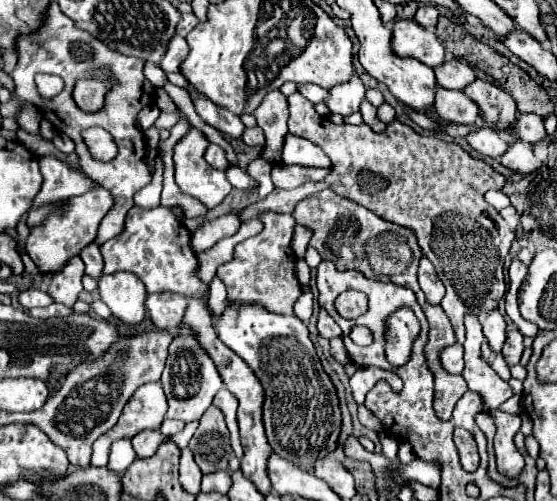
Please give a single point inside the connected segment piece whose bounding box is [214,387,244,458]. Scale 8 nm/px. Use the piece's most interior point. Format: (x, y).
(224, 400)

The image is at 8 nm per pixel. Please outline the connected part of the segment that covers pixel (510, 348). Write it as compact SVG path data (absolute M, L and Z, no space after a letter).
M518 330L514 332L508 332L508 338L504 342L504 348L502 348L502 354L508 362L508 366L516 366L520 362L520 356L524 352L524 344L522 344L522 334Z

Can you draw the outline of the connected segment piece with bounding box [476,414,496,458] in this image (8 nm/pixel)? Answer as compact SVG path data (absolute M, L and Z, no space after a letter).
M482 414L482 416L478 416L476 418L476 424L478 424L478 428L486 434L486 438L488 438L488 454L490 454L490 458L492 458L492 438L494 438L494 434L496 434L496 424L492 422L492 418L488 416L488 414Z

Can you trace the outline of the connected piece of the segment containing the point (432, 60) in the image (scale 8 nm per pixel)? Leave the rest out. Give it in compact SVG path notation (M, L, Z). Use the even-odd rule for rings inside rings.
M398 20L392 26L392 50L398 56L412 56L430 68L444 62L444 46L434 32L414 20Z

